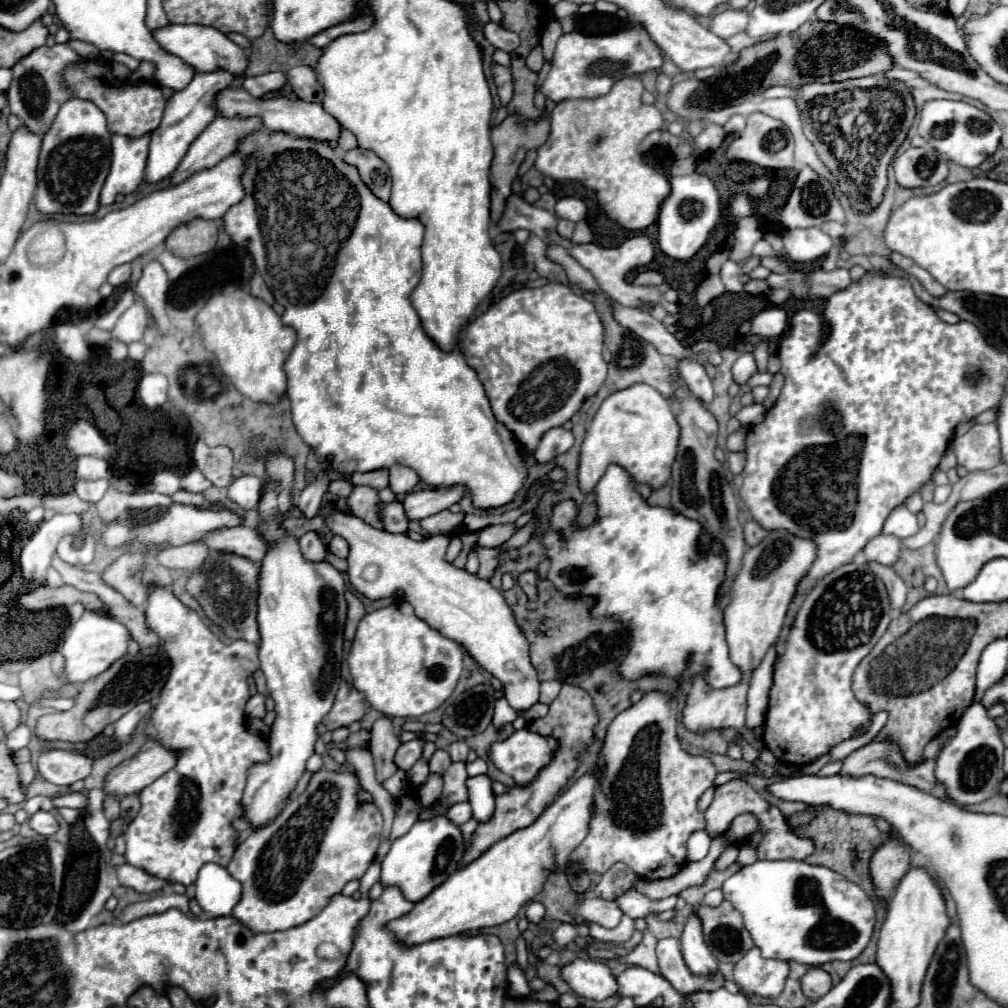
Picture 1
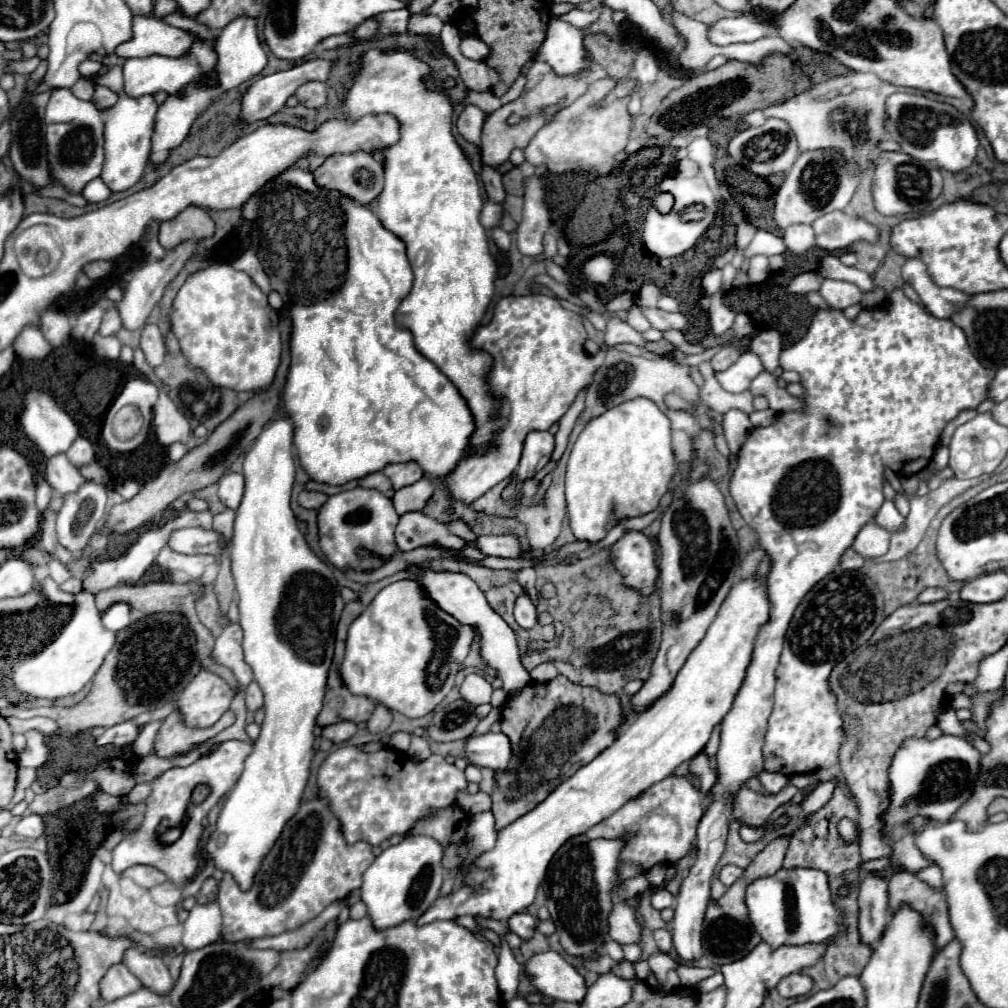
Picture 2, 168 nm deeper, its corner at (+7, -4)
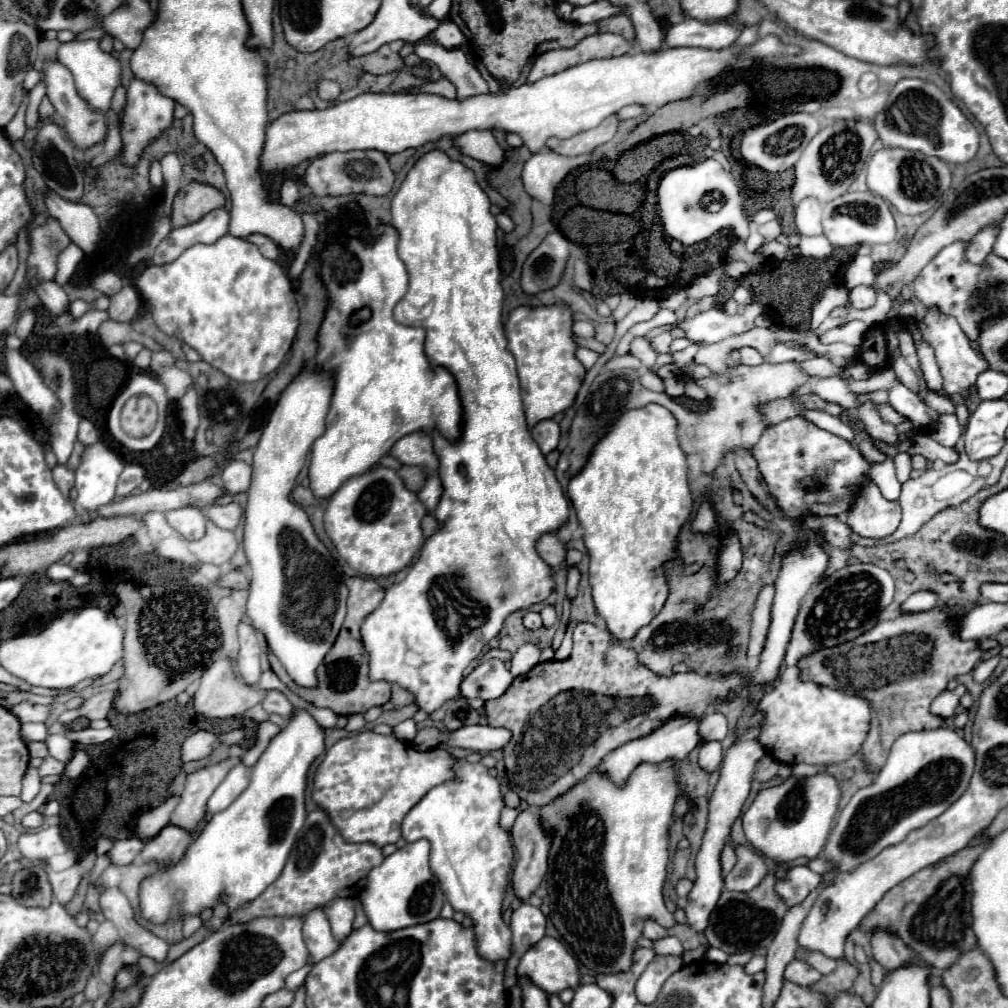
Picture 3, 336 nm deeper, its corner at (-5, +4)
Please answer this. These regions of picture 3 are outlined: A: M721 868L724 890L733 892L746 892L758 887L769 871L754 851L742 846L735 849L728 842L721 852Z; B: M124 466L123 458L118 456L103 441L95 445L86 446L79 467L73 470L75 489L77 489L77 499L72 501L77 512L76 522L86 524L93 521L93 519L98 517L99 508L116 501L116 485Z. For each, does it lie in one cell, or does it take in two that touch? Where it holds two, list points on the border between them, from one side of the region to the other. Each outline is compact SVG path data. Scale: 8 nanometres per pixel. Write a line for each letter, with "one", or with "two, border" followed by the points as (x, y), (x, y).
A: two, border (735, 849), (735, 864), (724, 876)
B: one

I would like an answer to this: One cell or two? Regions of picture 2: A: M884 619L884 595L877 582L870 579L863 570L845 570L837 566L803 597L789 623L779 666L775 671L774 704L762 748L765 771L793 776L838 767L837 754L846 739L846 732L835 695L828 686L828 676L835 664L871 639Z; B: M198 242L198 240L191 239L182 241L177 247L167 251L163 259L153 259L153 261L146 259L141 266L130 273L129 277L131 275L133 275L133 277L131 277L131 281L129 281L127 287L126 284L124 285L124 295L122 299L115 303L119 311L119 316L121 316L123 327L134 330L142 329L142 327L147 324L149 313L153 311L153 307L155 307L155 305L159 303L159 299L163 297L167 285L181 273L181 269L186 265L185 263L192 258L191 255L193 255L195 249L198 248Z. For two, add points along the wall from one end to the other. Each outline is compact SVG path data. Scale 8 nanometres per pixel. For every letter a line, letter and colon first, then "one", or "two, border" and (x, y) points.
A: one
B: one

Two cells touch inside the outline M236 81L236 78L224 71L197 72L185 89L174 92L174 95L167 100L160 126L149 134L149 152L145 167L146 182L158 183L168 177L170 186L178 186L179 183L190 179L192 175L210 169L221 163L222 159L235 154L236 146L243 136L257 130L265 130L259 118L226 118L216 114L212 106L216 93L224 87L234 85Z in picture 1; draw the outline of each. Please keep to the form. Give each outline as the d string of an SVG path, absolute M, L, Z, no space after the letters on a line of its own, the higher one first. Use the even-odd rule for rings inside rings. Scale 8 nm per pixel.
M224 71L197 72L185 89L174 92L174 95L167 100L166 110L164 116L162 116L160 126L149 134L149 152L145 167L146 182L158 183L158 181L172 176L182 158L186 156L190 144L194 143L198 135L216 119L216 110L212 106L216 93L224 87L234 85L236 81L236 78Z
M217 115L216 119L198 135L194 143L190 144L186 156L182 158L181 163L178 165L172 176L170 176L170 186L178 186L179 183L185 182L190 179L192 175L210 169L214 165L221 163L222 159L226 159L232 154L235 154L236 146L243 136L256 132L257 130L265 130L263 123L259 118L250 117L248 119L240 118L226 118Z

